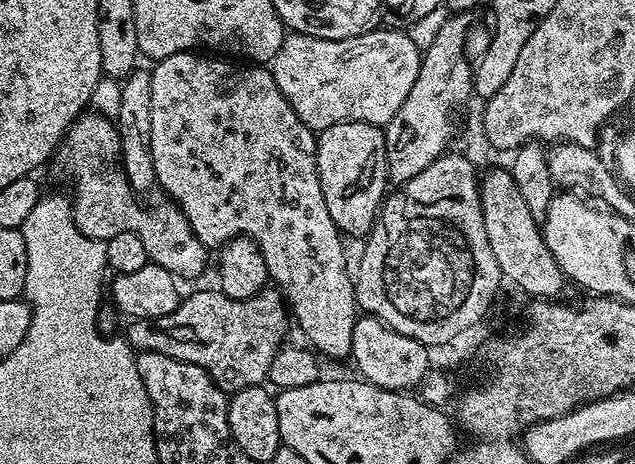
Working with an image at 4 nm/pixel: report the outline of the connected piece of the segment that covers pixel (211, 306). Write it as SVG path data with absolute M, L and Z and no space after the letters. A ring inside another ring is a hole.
M212 288L195 290L188 298L186 295L169 316L132 321L125 338L136 351L161 352L207 370L217 388L232 396L267 382L269 364L285 345L287 322L289 326L289 311L278 289L265 288L245 300L233 300Z

